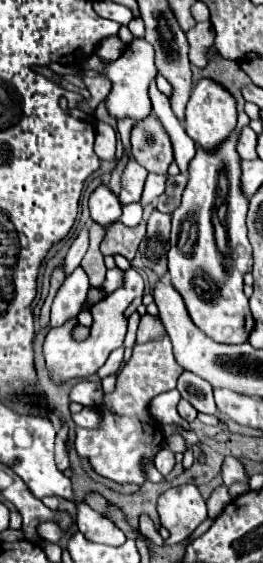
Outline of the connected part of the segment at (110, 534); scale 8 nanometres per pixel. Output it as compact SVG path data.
M75 497L71 501L75 501L75 505L77 505L77 527L89 541L115 545L115 547L125 543L125 539L127 539L125 533L119 531L107 517L93 511L89 505L77 501Z

